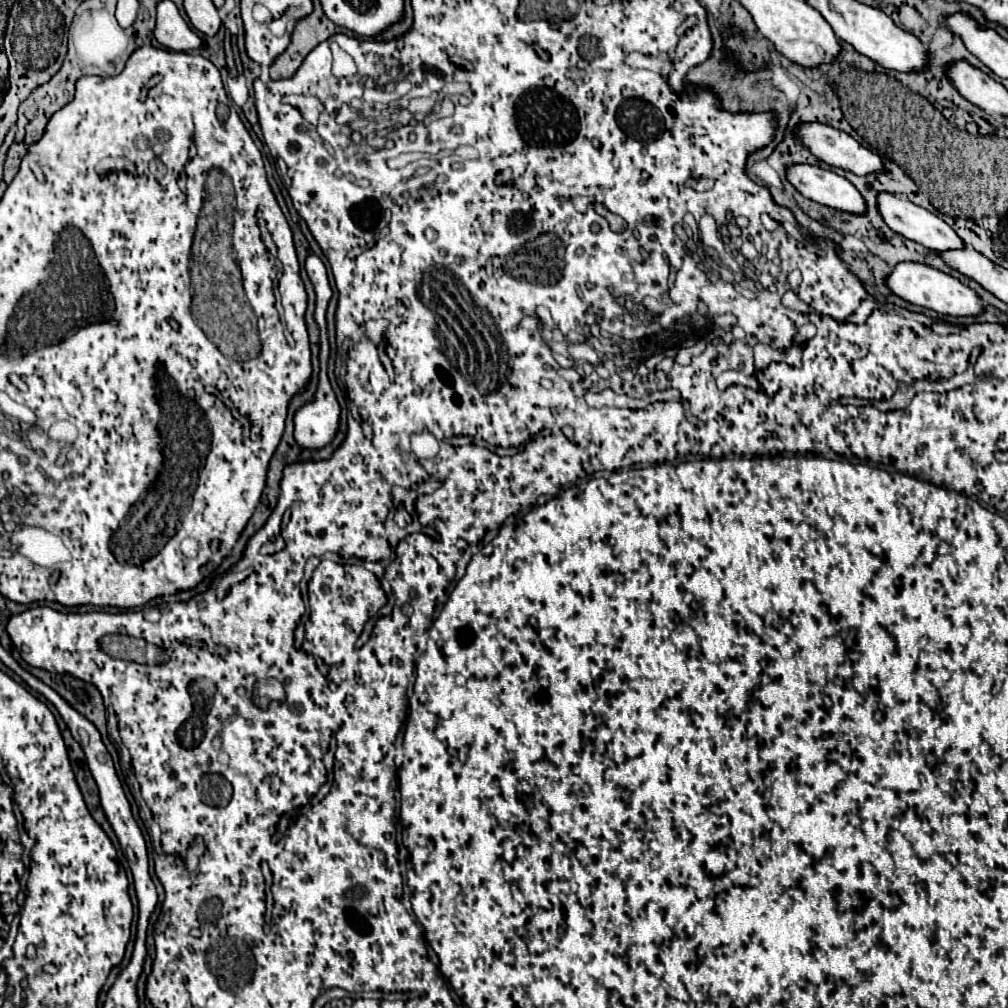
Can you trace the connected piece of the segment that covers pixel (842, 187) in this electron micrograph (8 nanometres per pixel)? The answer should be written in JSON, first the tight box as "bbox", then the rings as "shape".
{"bbox":[786,165,864,213],"shape":[[[790,165],[786,167],[786,179],[808,199],[822,203],[832,209],[850,211],[850,213],[864,213],[864,199],[856,191],[856,187],[828,171],[816,165]]]}

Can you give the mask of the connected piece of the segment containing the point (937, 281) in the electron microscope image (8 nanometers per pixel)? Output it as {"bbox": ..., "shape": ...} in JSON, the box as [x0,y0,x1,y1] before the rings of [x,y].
{"bbox":[884,263,982,317],"shape":[[[898,263],[890,271],[890,275],[886,275],[884,283],[894,295],[902,297],[904,301],[910,301],[914,305],[932,309],[932,311],[942,313],[942,315],[958,317],[958,315],[978,315],[982,311],[982,305],[978,303],[978,297],[970,287],[966,287],[964,283],[954,279],[952,275],[946,275],[946,273],[938,271],[938,269],[932,269],[930,265]]]}

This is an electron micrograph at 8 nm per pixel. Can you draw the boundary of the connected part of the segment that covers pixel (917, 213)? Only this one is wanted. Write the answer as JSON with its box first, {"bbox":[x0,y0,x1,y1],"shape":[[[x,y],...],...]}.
{"bbox":[876,191,964,251],"shape":[[[880,191],[876,195],[876,205],[878,205],[878,213],[886,221],[886,225],[906,239],[912,239],[912,241],[916,241],[916,243],[920,243],[920,245],[924,245],[932,251],[946,251],[946,249],[964,247],[964,243],[960,241],[960,237],[954,233],[952,227],[948,227],[938,215],[930,213],[928,209],[914,205],[908,199],[900,199],[900,197],[896,197],[894,193],[888,193],[888,191]]]}

